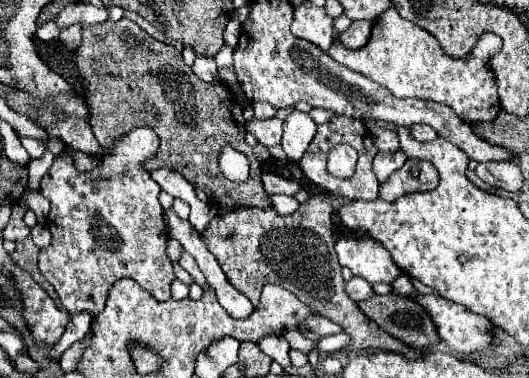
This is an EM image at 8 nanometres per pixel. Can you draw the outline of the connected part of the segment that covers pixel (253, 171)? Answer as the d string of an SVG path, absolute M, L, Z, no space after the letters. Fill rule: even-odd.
M123 17L121 21L105 21L105 23L99 23L99 25L81 25L81 45L79 45L79 49L77 49L77 67L79 67L81 77L85 79L85 87L87 87L87 91L89 91L89 93L87 93L89 125L91 125L91 129L93 129L93 133L95 133L95 137L97 137L97 141L101 143L103 149L111 151L111 147L113 147L113 143L117 141L117 137L123 137L125 133L129 133L129 129L135 129L135 127L151 127L151 129L157 133L157 137L159 137L161 143L159 143L159 149L157 149L155 157L145 163L145 169L153 171L153 169L159 169L159 167L167 167L167 169L179 171L185 179L193 181L195 185L199 185L199 187L207 193L209 203L215 205L215 207L219 209L219 213L221 213L221 207L231 207L231 205L247 205L247 207L261 207L261 209L271 207L271 203L269 203L269 199L267 199L267 195L265 195L265 189L261 187L261 179L259 179L259 177L261 177L261 161L263 161L263 159L269 159L269 151L267 151L265 147L261 147L261 145L247 147L245 151L243 151L243 147L239 147L239 141L245 141L245 119L243 119L243 109L241 109L241 105L235 101L235 97L231 95L231 91L229 91L227 85L209 85L209 83L201 81L201 79L191 71L191 67L187 67L187 65L183 63L179 51L175 51L171 45L165 45L165 43L155 41L151 35L147 35L139 25L135 25L135 23L129 21L127 17ZM225 145L231 145L235 151L241 149L241 153L247 155L247 159L249 159L249 177L247 177L247 181L235 183L235 181L229 181L229 179L221 173L217 161L219 161L219 153L221 153L221 149L223 149Z

